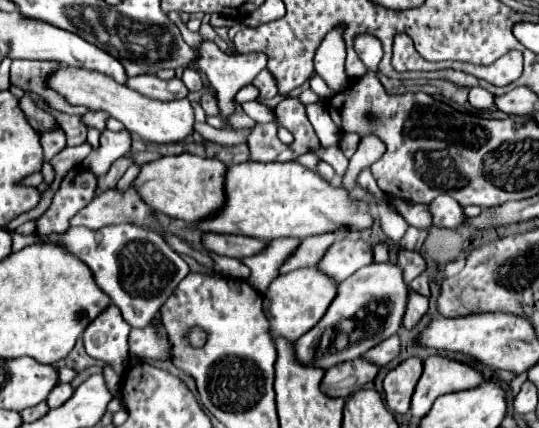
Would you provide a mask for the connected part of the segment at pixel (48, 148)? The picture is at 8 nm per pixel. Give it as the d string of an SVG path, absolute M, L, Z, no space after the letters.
M56 128L56 130L52 130L52 132L42 134L40 144L42 144L42 150L44 150L44 162L52 160L52 158L66 146L64 130L62 130L62 128Z

